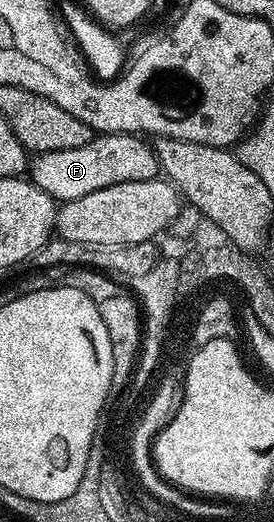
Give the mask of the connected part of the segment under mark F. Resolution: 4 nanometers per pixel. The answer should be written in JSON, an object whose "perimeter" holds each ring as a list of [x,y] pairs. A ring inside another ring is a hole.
{"perimeter":[[[100,134],[82,144],[82,148],[37,154],[30,162],[30,180],[60,204],[78,200],[78,196],[90,196],[90,192],[110,188],[110,184],[150,180],[161,173],[160,162],[155,149],[144,142],[147,141],[135,134]]]}

